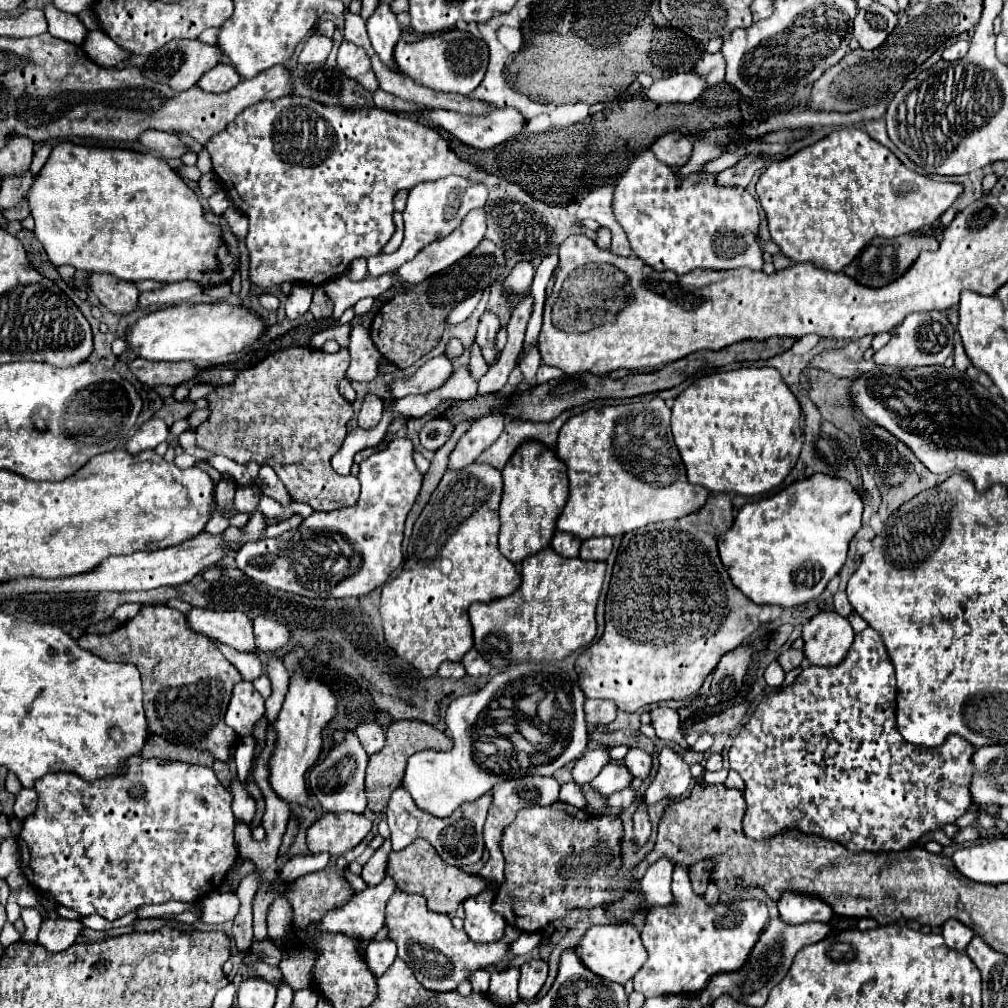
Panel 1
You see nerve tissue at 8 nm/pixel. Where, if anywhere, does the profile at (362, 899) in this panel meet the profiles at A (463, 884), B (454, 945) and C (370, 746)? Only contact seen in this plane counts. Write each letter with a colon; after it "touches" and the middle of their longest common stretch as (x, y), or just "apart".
A: touches (393, 880)
B: touches (386, 905)
C: apart

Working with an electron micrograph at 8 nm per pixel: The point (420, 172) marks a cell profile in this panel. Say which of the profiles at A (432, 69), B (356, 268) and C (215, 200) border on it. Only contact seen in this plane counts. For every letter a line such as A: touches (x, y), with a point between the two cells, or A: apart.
A: apart
B: touches (353, 260)
C: touches (228, 195)

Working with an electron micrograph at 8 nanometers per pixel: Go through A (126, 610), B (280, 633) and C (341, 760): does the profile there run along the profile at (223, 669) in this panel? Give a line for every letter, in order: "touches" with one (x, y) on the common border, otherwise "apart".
A: touches (132, 617)
B: apart
C: apart

